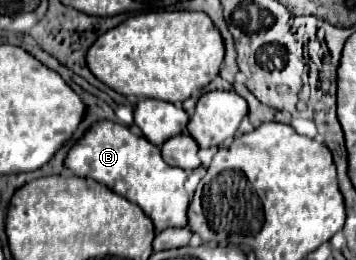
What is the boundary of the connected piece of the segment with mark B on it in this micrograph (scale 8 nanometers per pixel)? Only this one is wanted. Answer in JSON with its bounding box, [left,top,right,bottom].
[65,121,189,229]

